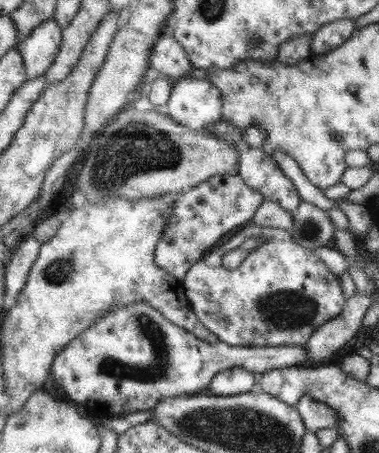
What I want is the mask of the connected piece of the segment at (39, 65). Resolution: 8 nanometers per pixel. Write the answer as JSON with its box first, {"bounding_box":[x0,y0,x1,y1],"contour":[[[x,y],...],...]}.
{"bounding_box":[16,16,63,78],"contour":[[[52,16],[16,44],[24,59],[26,78],[40,77],[50,68],[60,50],[62,32],[63,28]]]}

